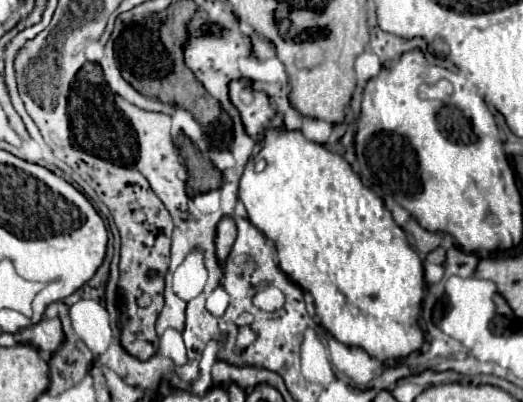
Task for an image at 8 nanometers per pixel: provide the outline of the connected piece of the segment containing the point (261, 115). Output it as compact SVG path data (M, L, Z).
M246 81L230 83L230 99L238 107L248 135L250 129L264 129L268 119L276 115L276 109L272 107L268 95L254 91Z

